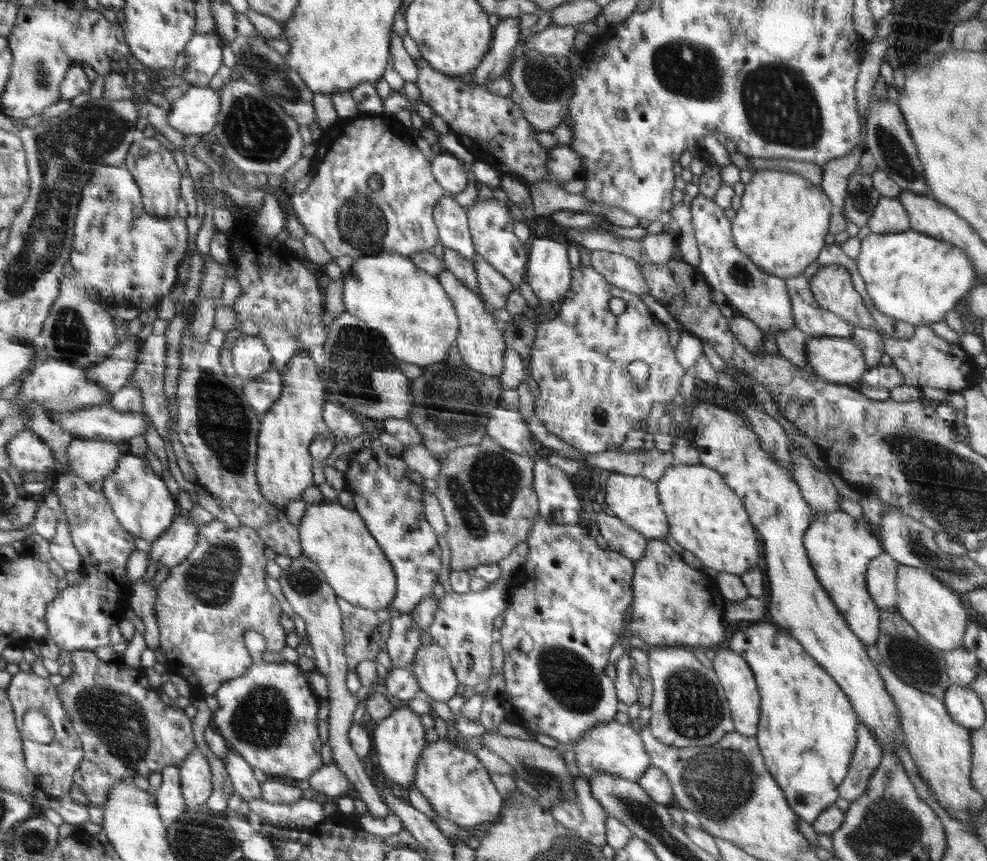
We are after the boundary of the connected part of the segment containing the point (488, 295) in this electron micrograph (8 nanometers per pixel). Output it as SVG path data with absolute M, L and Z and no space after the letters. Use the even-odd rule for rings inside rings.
M475 253L472 264L477 274L480 292L487 304L494 309L506 308L508 295L514 289L513 284L478 253Z

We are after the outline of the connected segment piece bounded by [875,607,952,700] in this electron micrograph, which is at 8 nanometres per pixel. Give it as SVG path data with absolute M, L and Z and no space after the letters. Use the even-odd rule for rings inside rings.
M897 607L880 610L879 637L875 642L875 646L878 648L878 654L882 659L881 664L889 666L892 672L902 680L902 682L942 700L946 689L952 684L947 675L943 651L930 646L926 640L918 634L918 631L897 611Z

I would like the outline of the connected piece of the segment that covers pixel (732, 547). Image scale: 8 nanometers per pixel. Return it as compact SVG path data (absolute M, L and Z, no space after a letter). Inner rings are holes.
M698 465L672 466L656 481L658 497L666 513L670 536L688 552L692 552L705 568L715 569L718 573L742 575L752 567L758 566L758 540L753 524L748 520L748 513L742 500L727 486L723 477L712 468Z

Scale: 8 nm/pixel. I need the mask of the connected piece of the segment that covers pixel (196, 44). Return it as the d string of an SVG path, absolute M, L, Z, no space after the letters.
M217 33L194 35L186 47L182 78L192 87L209 87L212 76L222 66L222 37Z

